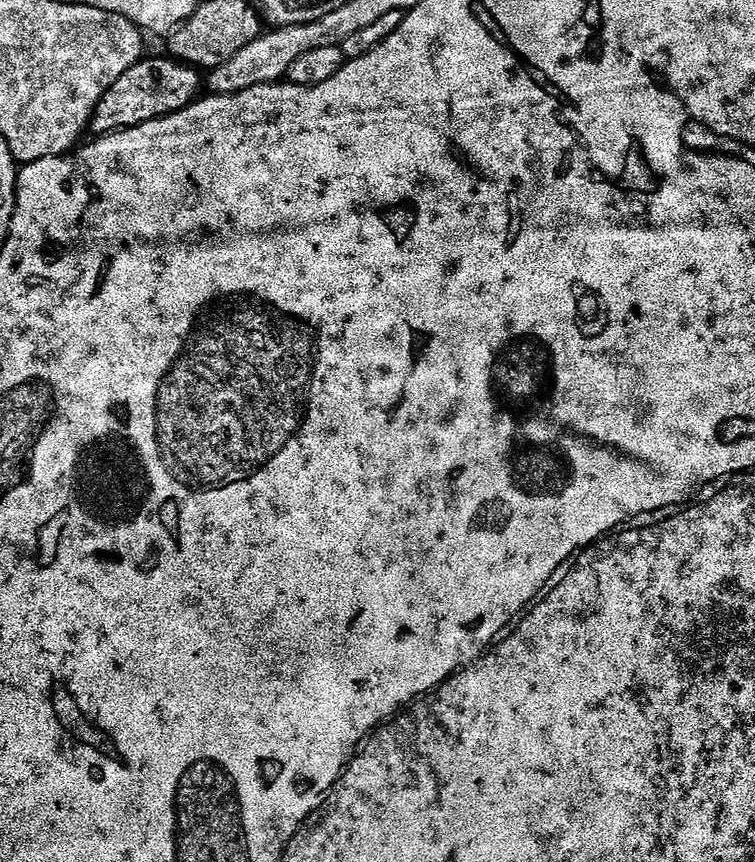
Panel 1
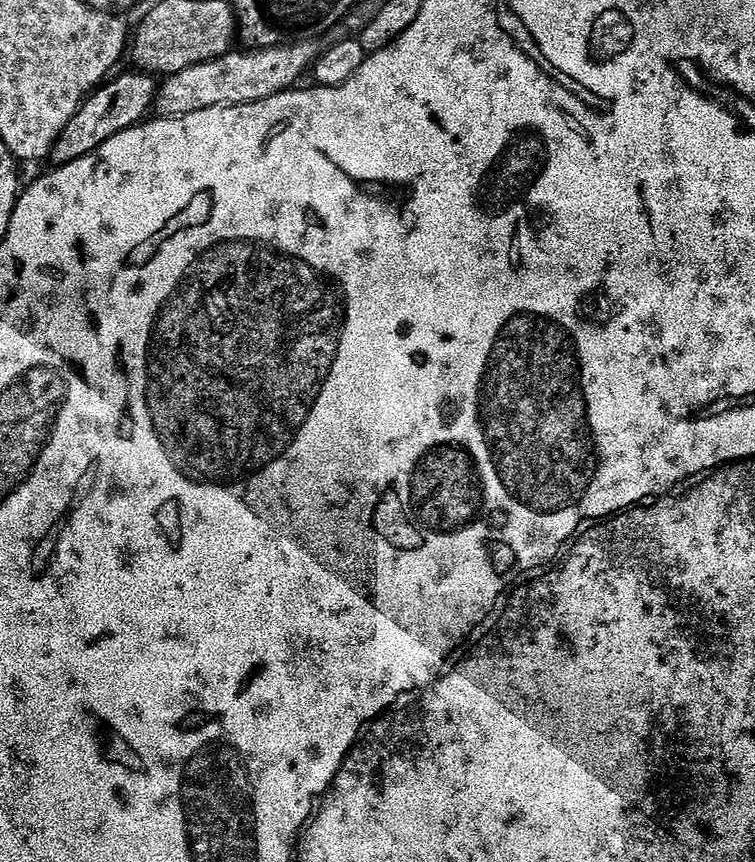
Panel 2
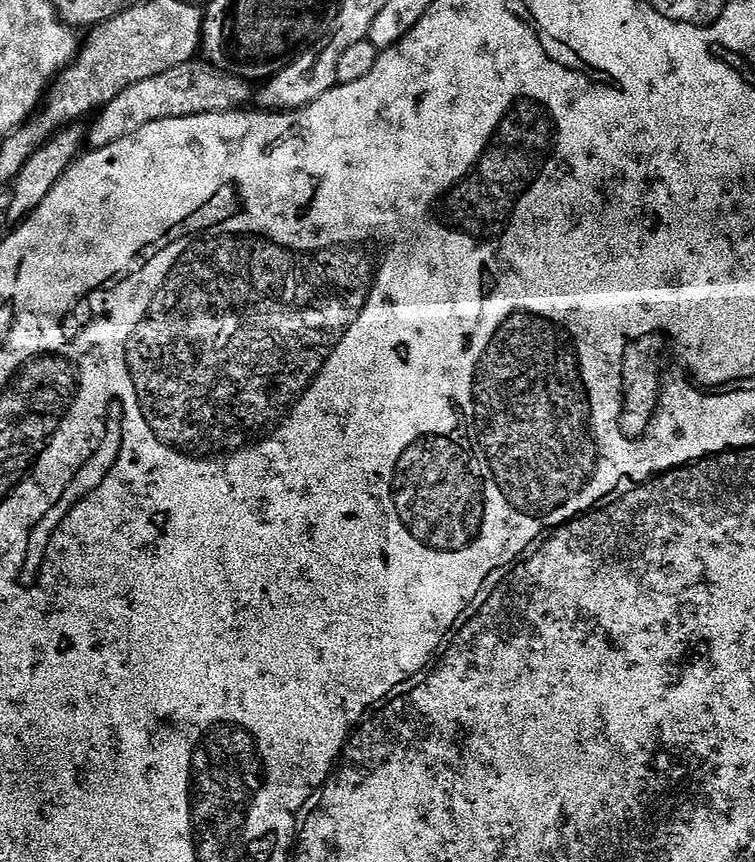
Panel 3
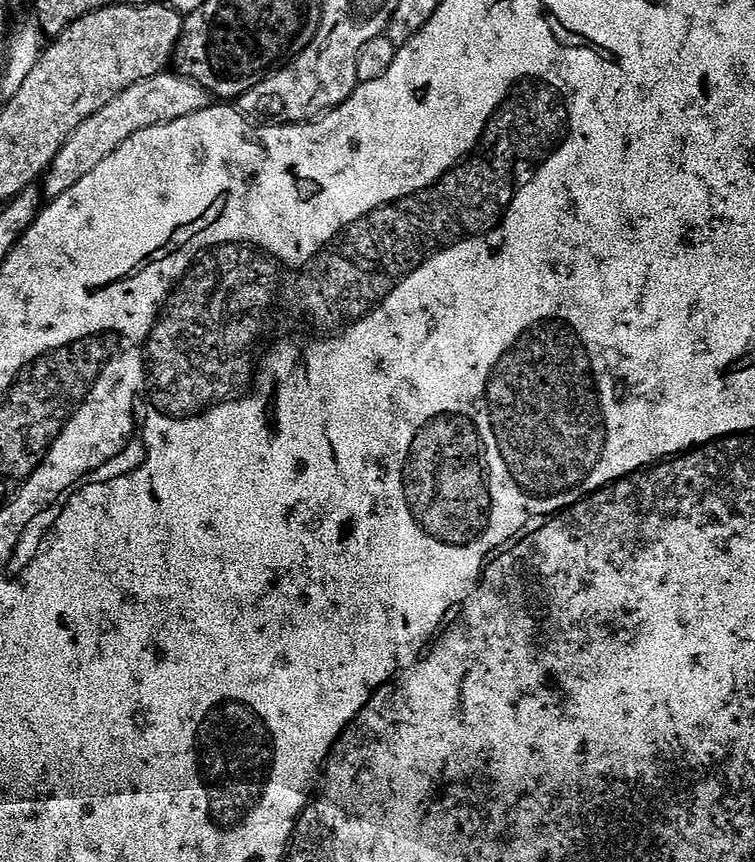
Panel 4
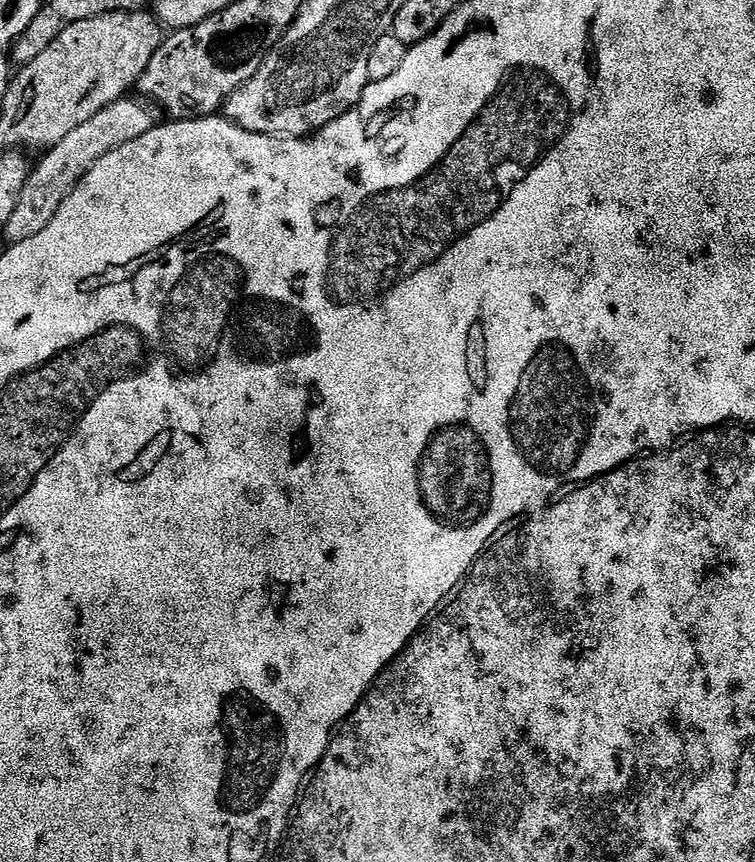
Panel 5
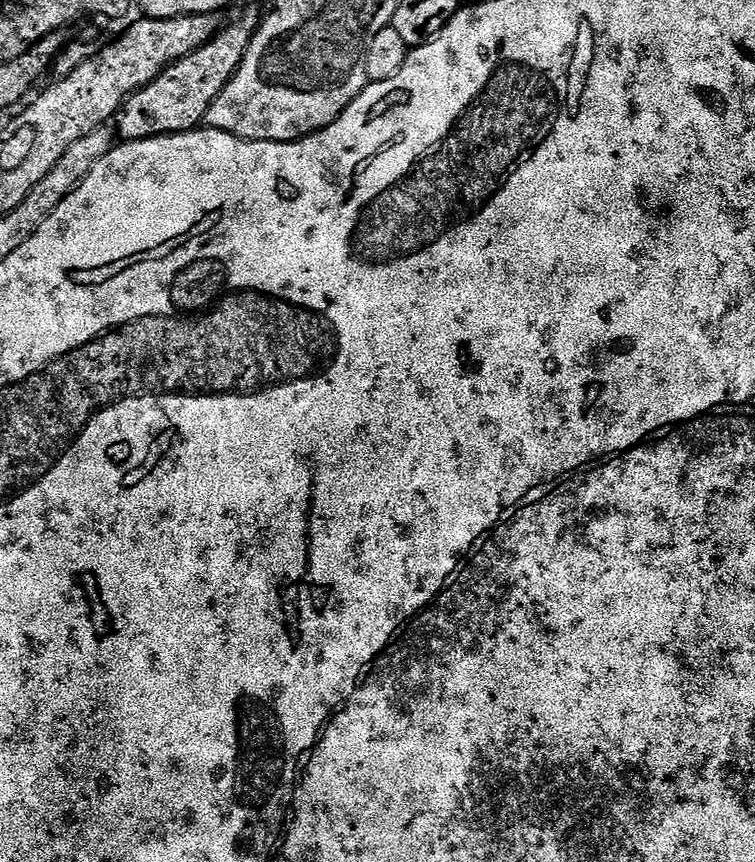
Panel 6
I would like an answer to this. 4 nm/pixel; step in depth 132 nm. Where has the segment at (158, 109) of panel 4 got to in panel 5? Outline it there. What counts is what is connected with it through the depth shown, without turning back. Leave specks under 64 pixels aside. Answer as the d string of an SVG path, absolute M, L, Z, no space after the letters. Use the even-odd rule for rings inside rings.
M125 98L106 106L106 110L98 110L94 118L82 122L58 146L49 148L39 157L40 165L33 167L28 174L28 181L20 197L16 199L14 214L10 214L10 222L2 229L2 236L8 239L9 245L26 242L26 238L34 238L41 230L46 230L50 218L58 214L62 202L76 188L76 183L84 177L106 154L118 150L118 146L126 146L126 142L134 142L134 138L142 138L158 123L158 112L143 99Z

